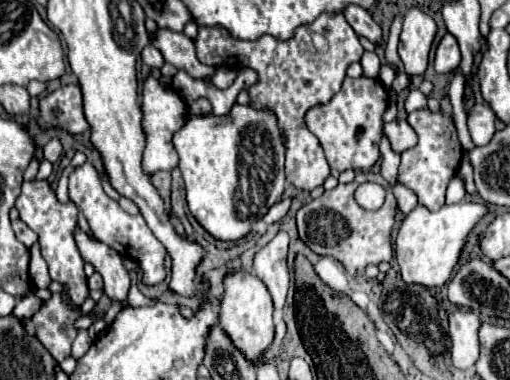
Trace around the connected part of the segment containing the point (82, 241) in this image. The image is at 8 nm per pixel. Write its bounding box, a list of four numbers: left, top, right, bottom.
[73,226,129,304]

